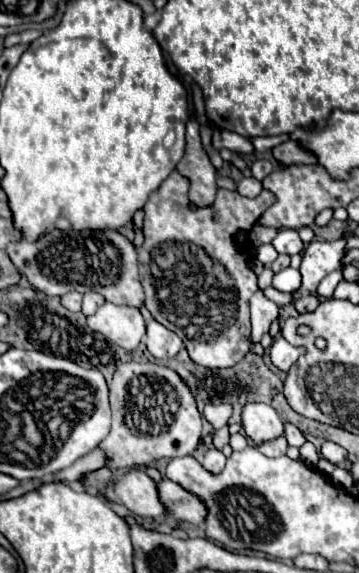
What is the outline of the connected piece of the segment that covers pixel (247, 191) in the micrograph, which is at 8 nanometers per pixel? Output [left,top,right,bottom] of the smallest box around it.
[237,176,263,198]

